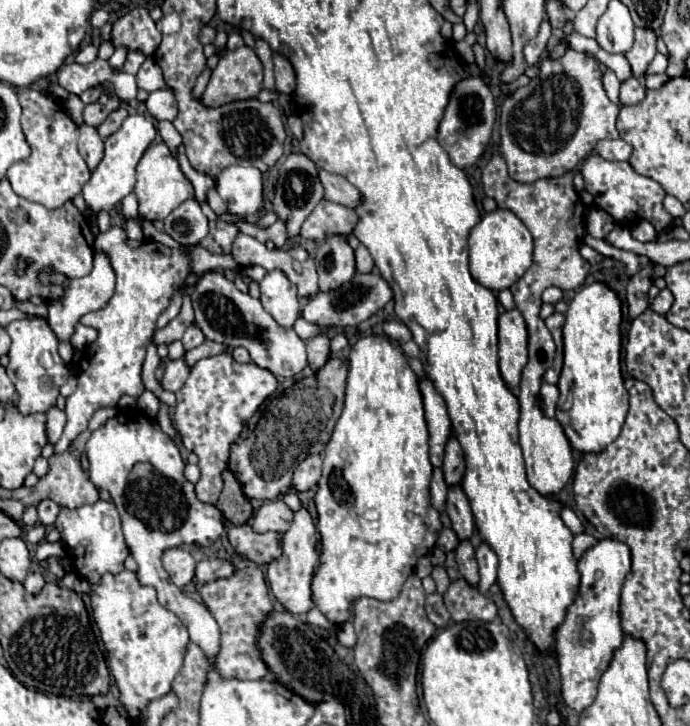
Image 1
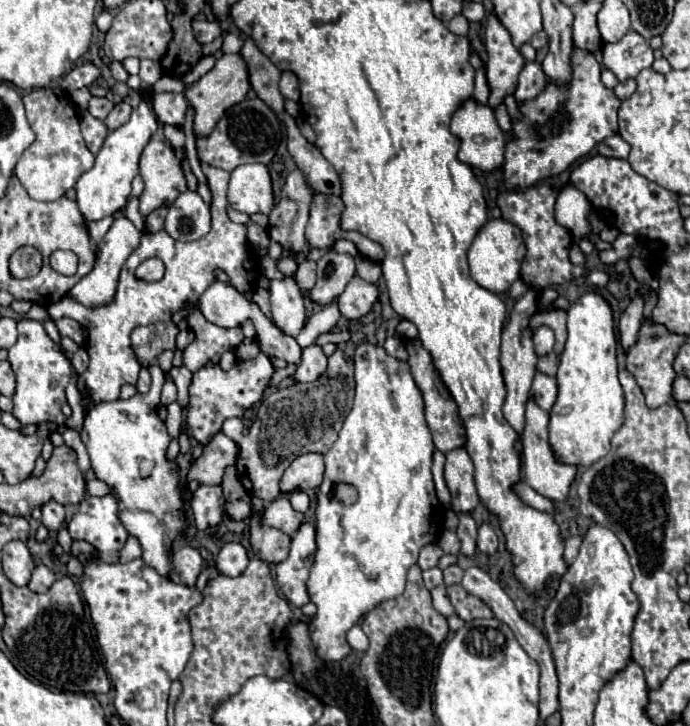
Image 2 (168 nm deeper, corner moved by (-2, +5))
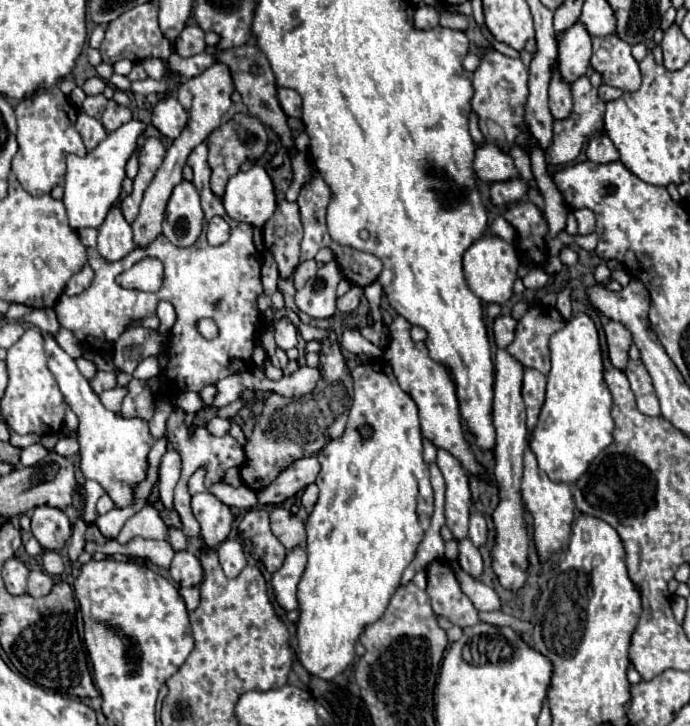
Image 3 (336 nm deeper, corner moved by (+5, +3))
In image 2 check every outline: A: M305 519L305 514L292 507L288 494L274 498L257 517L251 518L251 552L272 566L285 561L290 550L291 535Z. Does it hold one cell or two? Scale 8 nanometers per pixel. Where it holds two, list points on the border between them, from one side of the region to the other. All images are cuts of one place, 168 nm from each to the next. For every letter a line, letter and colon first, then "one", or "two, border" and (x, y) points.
A: two, border (257, 516), (258, 521), (262, 525), (278, 528), (290, 536)

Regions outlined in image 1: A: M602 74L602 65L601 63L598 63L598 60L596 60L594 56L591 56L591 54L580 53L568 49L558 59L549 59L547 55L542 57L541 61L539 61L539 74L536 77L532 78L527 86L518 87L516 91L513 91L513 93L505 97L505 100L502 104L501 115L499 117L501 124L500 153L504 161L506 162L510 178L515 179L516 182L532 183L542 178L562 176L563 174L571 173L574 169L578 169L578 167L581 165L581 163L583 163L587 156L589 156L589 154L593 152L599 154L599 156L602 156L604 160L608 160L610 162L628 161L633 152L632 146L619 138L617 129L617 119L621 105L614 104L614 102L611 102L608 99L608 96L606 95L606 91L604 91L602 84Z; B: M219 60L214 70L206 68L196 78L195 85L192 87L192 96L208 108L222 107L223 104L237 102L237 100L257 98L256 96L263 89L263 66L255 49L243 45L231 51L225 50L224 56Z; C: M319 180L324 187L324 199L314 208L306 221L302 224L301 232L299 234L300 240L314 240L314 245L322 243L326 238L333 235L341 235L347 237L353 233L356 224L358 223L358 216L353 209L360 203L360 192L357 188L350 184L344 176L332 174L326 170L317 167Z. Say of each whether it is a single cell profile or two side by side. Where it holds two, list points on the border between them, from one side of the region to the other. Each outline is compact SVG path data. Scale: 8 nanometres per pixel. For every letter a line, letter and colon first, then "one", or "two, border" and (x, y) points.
A: two, border (618, 138), (604, 138), (600, 140), (594, 146), (594, 151)
B: two, border (212, 70), (207, 84), (200, 98)
C: two, border (324, 199), (338, 203), (352, 209)

